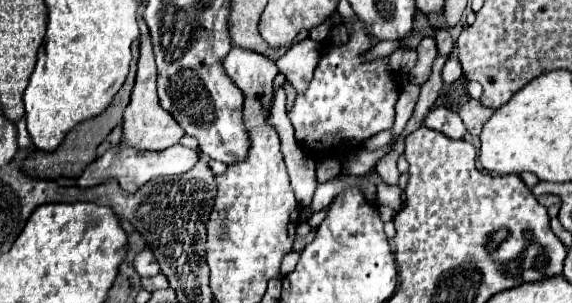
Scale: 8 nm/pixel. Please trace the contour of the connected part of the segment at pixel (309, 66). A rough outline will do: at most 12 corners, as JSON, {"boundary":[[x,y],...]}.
{"boundary":[[312,39],[292,45],[276,61],[286,81],[304,93],[320,57]]}

